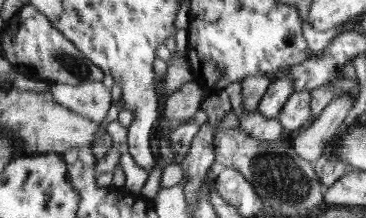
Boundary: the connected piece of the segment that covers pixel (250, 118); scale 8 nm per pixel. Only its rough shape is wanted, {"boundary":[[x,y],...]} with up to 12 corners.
{"boundary":[[242,81],[223,88],[239,128],[259,140],[279,140],[285,128],[278,118],[243,107]]}

